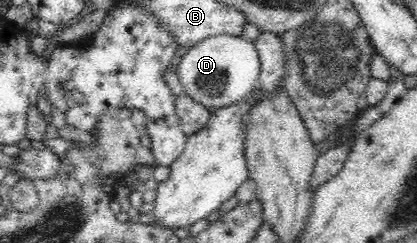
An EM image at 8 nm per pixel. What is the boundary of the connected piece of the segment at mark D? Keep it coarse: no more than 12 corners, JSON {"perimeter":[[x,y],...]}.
{"perimeter":[[218,35],[175,70],[185,96],[213,111],[259,80],[254,42]]}

